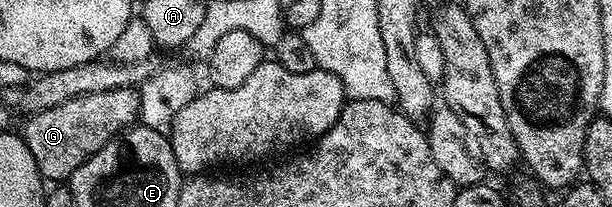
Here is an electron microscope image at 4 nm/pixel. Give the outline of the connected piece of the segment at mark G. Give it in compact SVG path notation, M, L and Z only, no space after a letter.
M133 88L96 91L96 95L68 99L60 107L39 109L29 116L20 128L20 136L28 151L32 151L32 159L36 159L38 172L47 182L66 183L100 147L139 120L138 94Z

